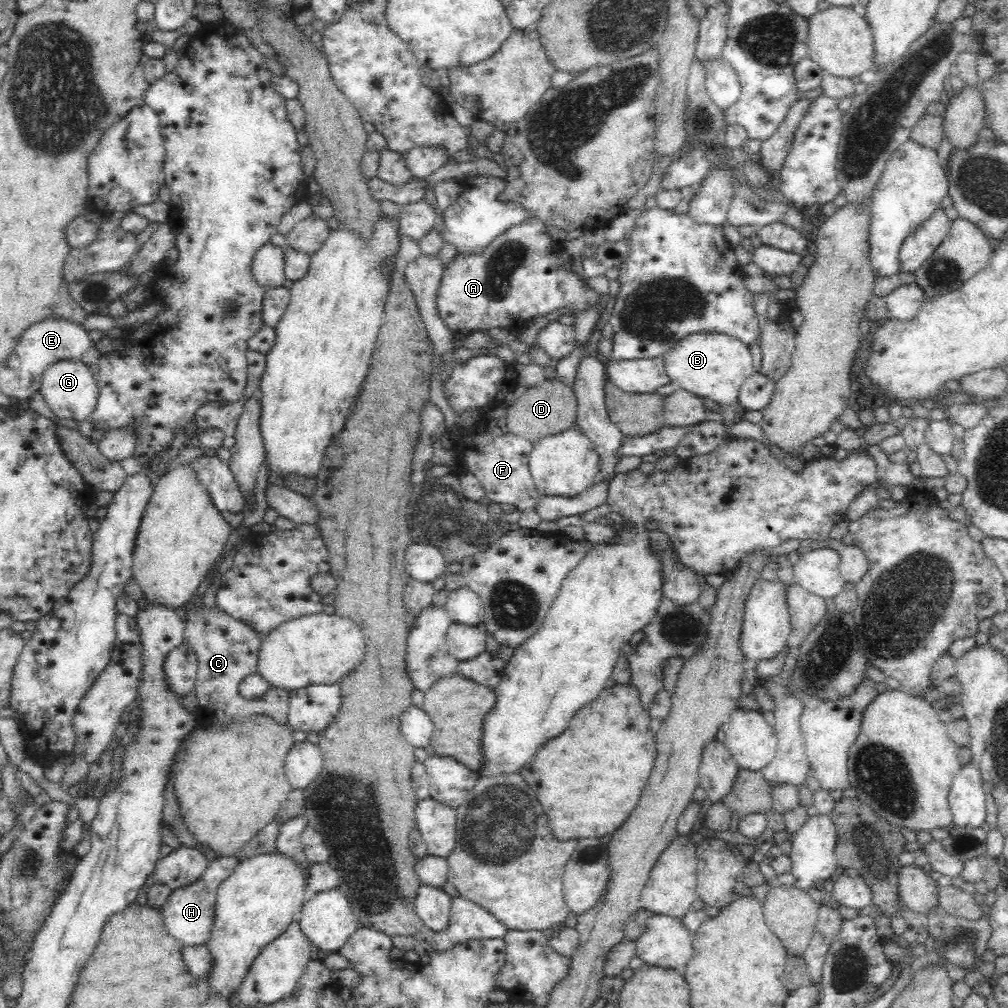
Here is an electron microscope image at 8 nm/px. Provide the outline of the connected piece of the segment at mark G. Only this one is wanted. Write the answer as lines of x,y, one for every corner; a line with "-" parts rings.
62,360
45,368
39,393
57,418
76,422
90,420
92,411
96,408
99,386
88,367
81,360

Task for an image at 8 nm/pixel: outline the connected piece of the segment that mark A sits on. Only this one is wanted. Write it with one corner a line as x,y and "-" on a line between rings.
532,215
497,236
480,253
456,255
443,269
437,292
437,312
448,330
455,335
504,328
516,334
518,326
556,308
566,306
576,315
594,307
600,294
574,274
570,257
554,255
556,248
558,241
552,240
542,220

